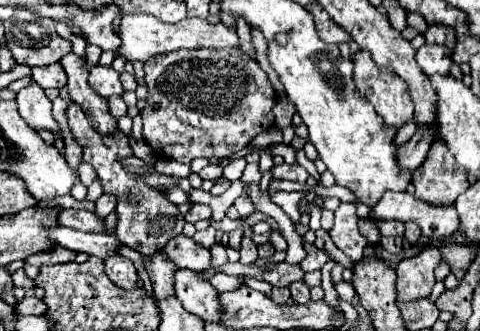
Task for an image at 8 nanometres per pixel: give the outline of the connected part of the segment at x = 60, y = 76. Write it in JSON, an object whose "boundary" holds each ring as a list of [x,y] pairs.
{"boundary":[[[49,64],[49,66],[35,66],[31,78],[41,86],[41,88],[63,88],[67,84],[67,76],[63,66],[57,64]]]}

